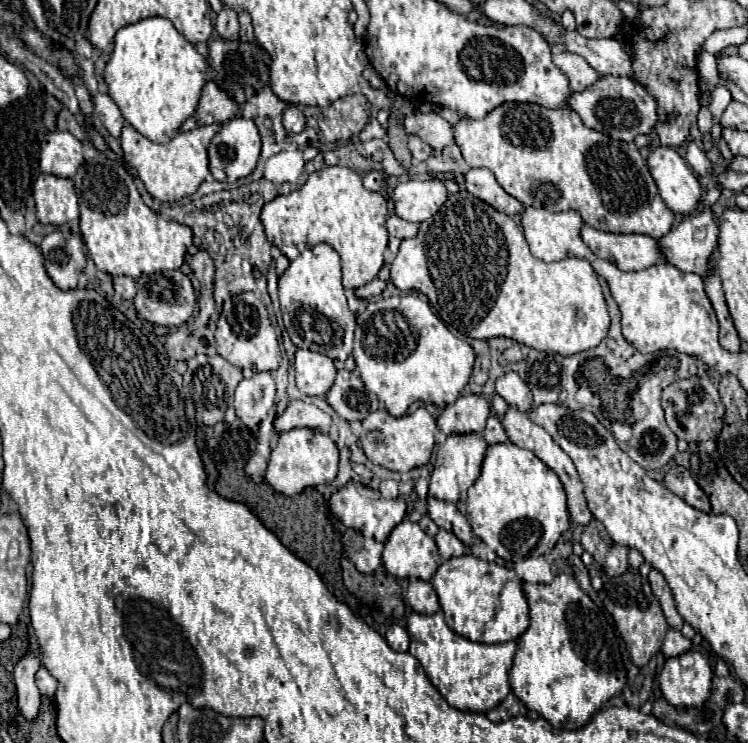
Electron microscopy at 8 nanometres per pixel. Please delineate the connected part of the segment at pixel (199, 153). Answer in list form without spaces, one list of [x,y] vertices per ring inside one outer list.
[[[126,124],[120,132],[118,142],[122,146],[126,162],[136,168],[148,194],[152,198],[158,198],[160,202],[176,202],[184,196],[194,194],[210,174],[206,148],[216,132],[218,126],[198,126],[190,132],[178,132],[168,144],[154,144],[148,138],[144,138],[138,130],[134,130],[130,124]]]

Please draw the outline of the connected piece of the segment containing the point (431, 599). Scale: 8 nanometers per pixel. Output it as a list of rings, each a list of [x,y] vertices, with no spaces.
[[[410,580],[406,598],[410,602],[410,606],[418,612],[418,614],[436,614],[440,610],[438,604],[438,596],[432,588],[430,582],[424,580]]]

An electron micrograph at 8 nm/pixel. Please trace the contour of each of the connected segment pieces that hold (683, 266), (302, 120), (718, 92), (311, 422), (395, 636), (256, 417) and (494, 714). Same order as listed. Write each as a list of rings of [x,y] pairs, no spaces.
[[[719,187],[708,189],[702,201],[704,210],[698,214],[686,216],[676,228],[672,228],[666,236],[660,238],[660,246],[666,254],[666,260],[672,266],[676,266],[678,270],[694,272],[702,278],[706,278],[710,274],[710,260],[712,260],[714,252],[718,250],[718,224],[714,222],[711,206],[719,199],[721,191],[722,189]]]
[[[288,104],[288,108],[284,110],[284,128],[286,132],[302,132],[306,128],[306,116],[302,114],[302,110],[296,104]]]
[[[718,84],[714,90],[712,90],[712,102],[710,102],[710,112],[712,112],[712,130],[710,130],[710,136],[714,140],[714,144],[718,144],[720,140],[720,134],[722,134],[722,126],[720,126],[720,116],[724,112],[724,108],[730,104],[732,100],[732,94],[728,88],[724,88],[722,84]]]
[[[292,400],[288,404],[286,412],[276,418],[274,426],[278,432],[286,432],[292,428],[312,428],[312,430],[320,430],[320,432],[328,434],[330,426],[332,426],[332,418],[314,404],[306,404],[302,400]]]
[[[392,624],[392,626],[388,628],[388,632],[386,632],[386,642],[388,642],[388,646],[390,646],[392,650],[396,650],[396,652],[408,652],[410,636],[408,636],[408,632],[406,632],[402,626]]]
[[[260,372],[252,378],[244,378],[236,388],[234,408],[238,418],[250,430],[256,430],[268,412],[274,408],[274,378],[268,372]]]
[[[506,698],[498,708],[494,708],[494,710],[490,710],[486,716],[492,720],[492,722],[502,722],[502,720],[506,720],[506,718],[512,718],[512,716],[516,716],[518,714],[518,702],[516,702],[516,698]]]

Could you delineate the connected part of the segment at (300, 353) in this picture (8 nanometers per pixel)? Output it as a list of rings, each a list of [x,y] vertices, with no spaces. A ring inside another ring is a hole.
[[[302,348],[296,350],[294,368],[298,390],[308,396],[326,396],[336,376],[336,366],[328,356]]]

